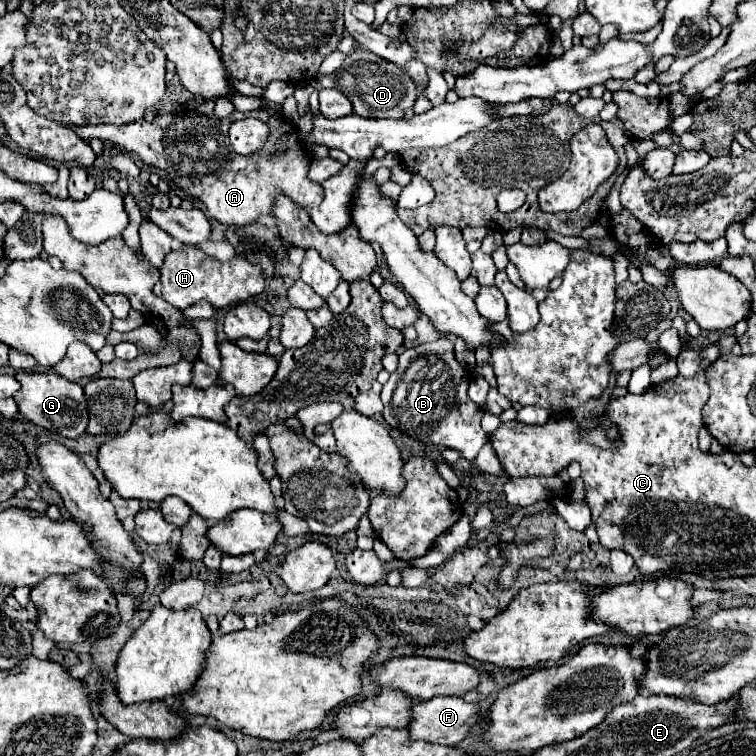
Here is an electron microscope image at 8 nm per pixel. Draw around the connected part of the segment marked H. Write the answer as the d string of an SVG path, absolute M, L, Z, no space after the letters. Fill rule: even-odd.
M183 244L179 250L171 250L165 256L165 262L159 268L159 272L161 272L163 300L167 300L177 310L185 310L197 304L199 300L209 300L219 310L245 302L253 296L259 296L265 290L261 270L253 266L245 256L237 254L229 262L219 262L217 258L211 258L199 246L193 244Z

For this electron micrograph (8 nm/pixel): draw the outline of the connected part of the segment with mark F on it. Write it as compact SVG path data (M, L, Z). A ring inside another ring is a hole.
M437 696L437 698L431 698L427 702L413 706L413 722L409 724L409 734L415 740L455 746L457 742L463 742L467 732L481 720L483 716L479 714L477 704L469 704L459 696Z

